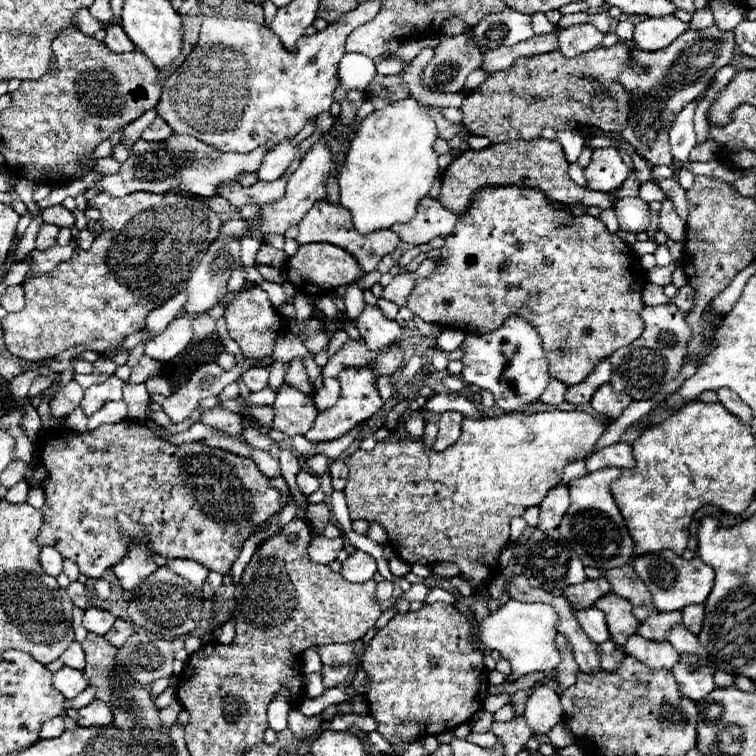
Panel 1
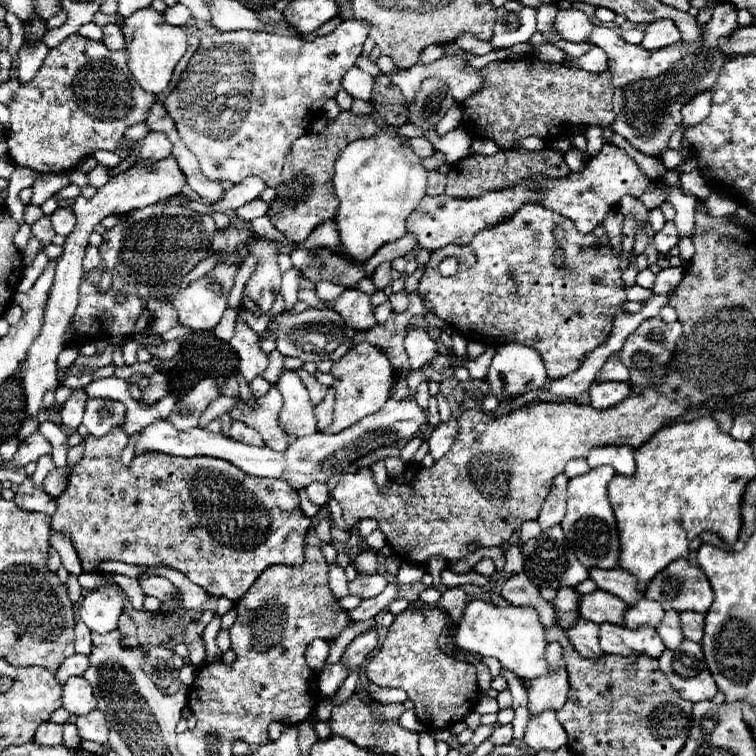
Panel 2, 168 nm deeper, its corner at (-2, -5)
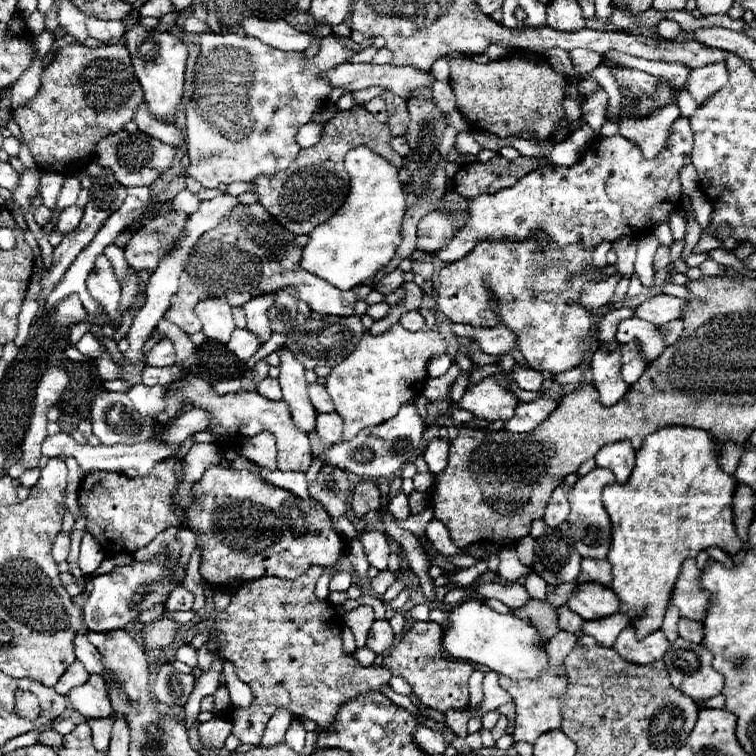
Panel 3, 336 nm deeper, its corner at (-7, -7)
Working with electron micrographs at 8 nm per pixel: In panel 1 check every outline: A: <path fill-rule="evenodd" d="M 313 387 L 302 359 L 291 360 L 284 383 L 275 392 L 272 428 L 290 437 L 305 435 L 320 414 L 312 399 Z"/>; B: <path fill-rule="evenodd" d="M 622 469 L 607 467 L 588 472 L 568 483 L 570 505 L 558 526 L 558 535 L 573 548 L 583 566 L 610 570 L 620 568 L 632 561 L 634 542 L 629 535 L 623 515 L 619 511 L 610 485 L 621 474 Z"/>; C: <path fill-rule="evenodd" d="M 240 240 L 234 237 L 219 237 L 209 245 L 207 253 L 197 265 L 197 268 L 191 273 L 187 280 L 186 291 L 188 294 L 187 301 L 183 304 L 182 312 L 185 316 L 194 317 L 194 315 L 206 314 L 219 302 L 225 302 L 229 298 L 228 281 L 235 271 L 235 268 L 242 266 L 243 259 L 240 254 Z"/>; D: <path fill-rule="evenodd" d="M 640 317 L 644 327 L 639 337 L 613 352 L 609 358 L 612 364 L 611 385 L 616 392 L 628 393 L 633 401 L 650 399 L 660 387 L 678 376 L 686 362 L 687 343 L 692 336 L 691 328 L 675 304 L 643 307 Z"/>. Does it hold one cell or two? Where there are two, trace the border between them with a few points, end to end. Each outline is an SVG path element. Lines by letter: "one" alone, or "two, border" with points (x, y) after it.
A: two, border (284, 383), (286, 382), (298, 388), (311, 397)
B: one
C: one
D: one

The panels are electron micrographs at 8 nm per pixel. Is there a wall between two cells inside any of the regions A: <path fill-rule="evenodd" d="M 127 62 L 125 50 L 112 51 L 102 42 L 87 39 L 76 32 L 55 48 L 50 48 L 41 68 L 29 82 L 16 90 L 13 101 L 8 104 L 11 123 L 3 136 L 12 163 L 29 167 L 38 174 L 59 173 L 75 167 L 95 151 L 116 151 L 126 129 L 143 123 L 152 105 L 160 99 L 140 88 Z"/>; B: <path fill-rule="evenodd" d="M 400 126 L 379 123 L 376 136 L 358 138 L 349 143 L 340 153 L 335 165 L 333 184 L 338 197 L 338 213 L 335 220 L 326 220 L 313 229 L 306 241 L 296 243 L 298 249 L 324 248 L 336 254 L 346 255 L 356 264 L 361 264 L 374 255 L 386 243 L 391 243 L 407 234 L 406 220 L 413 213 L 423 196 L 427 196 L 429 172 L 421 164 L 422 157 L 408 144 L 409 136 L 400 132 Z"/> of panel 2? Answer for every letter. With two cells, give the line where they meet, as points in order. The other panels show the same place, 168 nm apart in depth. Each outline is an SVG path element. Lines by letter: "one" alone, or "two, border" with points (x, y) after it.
A: one
B: two, border (335, 219), (338, 237), (343, 254)

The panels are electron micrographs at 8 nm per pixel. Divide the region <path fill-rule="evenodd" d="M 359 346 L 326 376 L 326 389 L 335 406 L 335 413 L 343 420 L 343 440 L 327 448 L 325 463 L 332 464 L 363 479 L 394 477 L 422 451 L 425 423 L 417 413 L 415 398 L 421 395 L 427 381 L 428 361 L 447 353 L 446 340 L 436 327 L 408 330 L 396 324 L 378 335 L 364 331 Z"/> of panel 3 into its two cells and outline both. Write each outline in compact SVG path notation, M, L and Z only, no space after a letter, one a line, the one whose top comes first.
M396 324L378 335L364 331L359 346L326 376L326 389L343 420L343 440L351 440L365 429L381 425L397 415L400 407L418 398L424 389L428 361L447 353L446 340L436 327L408 330Z
M415 399L404 403L393 419L381 425L365 427L354 439L342 440L327 448L324 453L325 463L363 479L394 477L406 463L411 462L422 451L421 440L425 423L418 415L415 403Z

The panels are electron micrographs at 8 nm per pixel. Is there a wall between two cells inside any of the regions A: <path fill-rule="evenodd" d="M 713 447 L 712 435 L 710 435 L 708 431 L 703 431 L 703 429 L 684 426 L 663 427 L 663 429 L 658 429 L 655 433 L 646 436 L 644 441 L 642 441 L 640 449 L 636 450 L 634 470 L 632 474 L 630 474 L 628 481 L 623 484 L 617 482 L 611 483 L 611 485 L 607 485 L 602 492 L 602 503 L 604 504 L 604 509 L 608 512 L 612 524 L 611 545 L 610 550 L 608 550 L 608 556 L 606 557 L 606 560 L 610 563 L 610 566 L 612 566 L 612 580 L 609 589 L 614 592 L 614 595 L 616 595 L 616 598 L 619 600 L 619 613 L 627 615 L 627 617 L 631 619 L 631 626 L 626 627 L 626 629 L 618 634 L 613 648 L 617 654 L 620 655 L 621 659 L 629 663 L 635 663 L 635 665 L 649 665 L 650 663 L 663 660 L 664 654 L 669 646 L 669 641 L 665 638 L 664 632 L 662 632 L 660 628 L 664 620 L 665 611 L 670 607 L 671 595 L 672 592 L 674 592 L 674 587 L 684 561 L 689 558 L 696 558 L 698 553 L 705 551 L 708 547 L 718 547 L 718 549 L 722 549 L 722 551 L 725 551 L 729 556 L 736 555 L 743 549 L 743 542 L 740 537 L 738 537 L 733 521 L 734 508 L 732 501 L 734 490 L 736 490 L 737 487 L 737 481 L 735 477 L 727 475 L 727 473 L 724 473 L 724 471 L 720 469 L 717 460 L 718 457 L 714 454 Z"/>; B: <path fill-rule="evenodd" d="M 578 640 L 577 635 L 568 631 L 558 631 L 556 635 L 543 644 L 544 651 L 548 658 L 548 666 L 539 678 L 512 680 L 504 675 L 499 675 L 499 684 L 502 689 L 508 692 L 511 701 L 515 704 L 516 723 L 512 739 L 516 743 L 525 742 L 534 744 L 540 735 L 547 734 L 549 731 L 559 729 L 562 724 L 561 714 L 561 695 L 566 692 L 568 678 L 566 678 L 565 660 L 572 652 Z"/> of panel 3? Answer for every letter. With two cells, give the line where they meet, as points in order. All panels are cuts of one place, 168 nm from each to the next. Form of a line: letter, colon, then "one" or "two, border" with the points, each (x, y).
A: two, border (630, 626), (639, 639), (644, 638), (654, 630), (659, 630)
B: one

